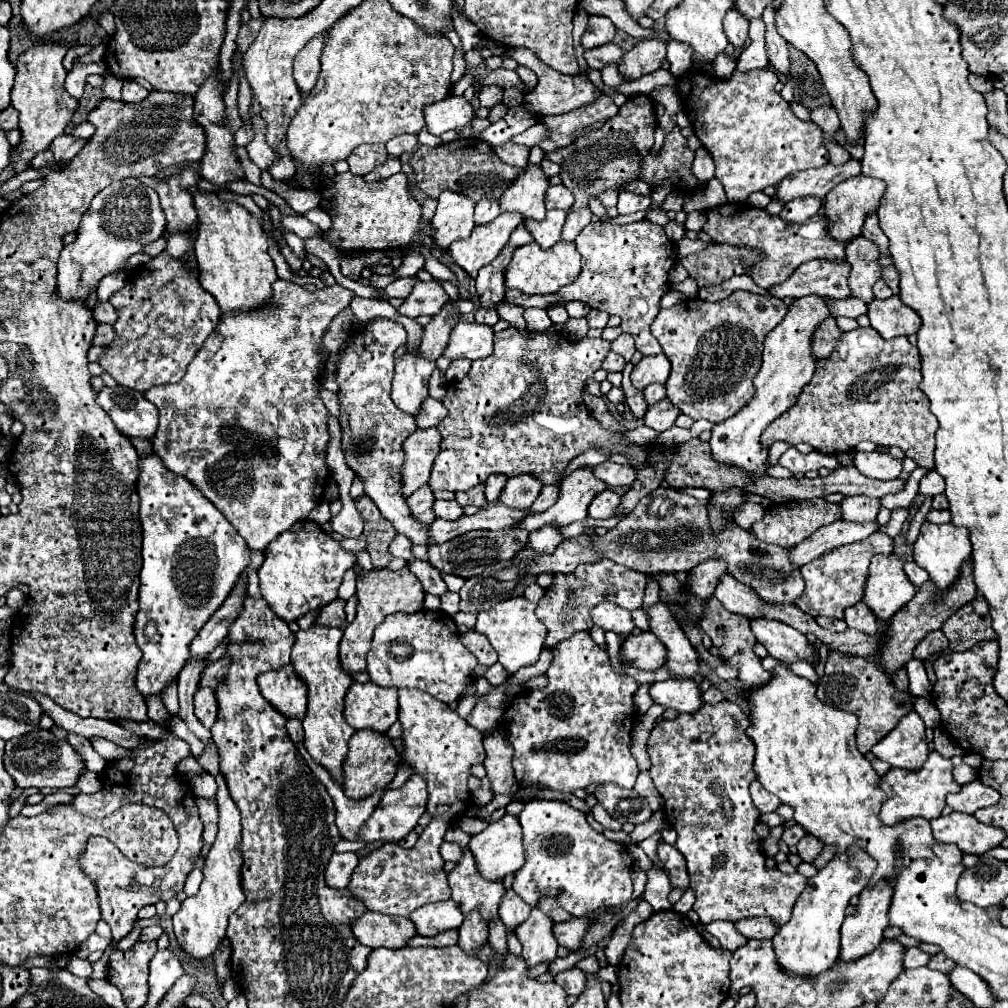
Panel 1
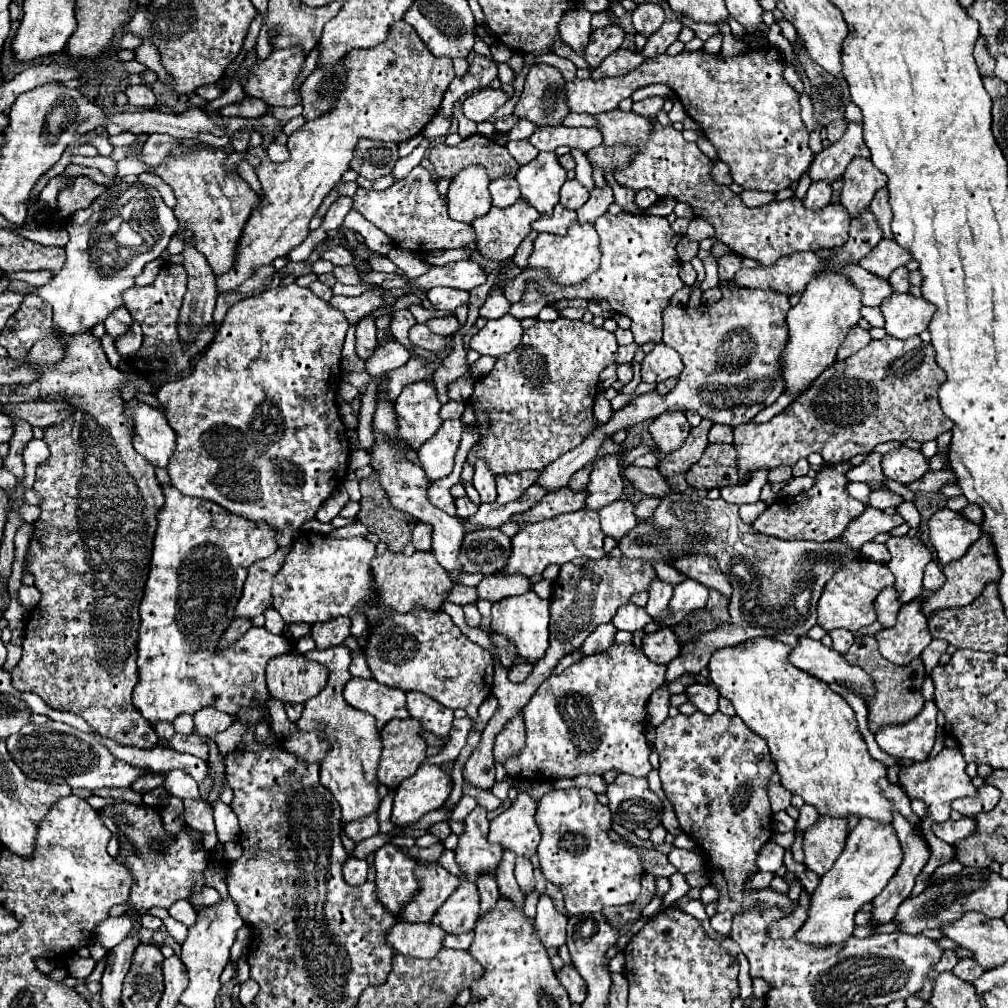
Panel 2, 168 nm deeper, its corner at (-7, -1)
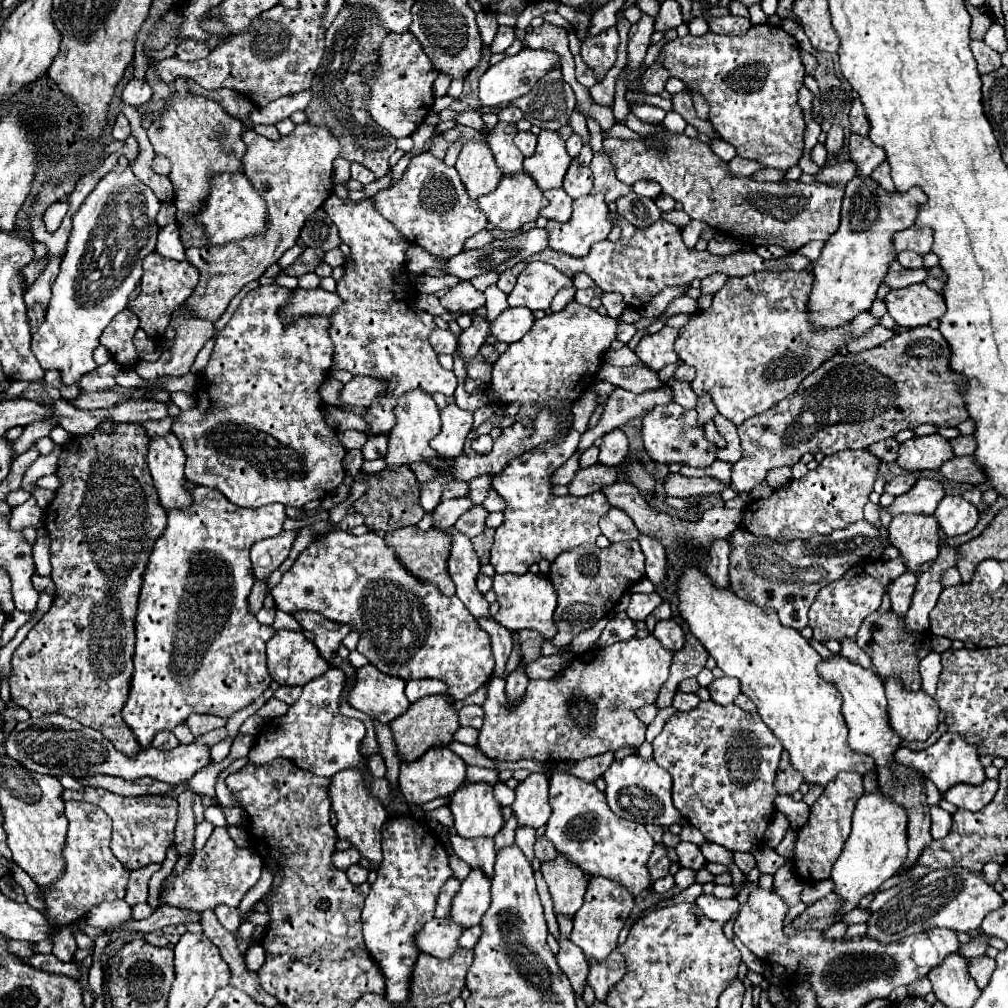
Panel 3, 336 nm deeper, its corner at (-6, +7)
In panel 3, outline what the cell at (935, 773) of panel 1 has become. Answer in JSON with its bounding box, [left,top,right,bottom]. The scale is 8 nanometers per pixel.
[897,733,985,793]

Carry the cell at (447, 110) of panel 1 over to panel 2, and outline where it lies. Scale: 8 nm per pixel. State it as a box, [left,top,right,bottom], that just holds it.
[462,87,508,123]

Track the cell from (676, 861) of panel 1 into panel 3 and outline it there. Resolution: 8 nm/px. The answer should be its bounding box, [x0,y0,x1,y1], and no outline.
[675,843,707,869]

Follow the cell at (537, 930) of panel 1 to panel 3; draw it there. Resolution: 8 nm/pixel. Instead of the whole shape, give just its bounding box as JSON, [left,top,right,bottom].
[541,853,589,915]

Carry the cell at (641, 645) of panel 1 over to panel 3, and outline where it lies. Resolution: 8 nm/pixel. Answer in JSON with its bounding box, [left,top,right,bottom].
[653,619,685,651]

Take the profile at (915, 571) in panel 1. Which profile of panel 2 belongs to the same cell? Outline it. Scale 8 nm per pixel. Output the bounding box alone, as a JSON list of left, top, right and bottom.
[924,561,944,591]

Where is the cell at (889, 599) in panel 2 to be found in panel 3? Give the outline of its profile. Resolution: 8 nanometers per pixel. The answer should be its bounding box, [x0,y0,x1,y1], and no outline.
[889,573,917,615]

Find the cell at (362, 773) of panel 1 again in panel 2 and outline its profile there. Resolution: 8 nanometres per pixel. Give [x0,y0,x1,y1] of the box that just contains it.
[378,719,426,789]

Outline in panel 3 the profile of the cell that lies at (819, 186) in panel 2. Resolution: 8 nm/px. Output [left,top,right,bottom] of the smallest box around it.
[815,159,857,185]

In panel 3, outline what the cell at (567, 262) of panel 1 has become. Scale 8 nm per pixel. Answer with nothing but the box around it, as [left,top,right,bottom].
[549,195,611,257]

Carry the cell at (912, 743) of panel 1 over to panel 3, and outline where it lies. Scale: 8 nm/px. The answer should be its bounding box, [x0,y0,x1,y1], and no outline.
[885,677,939,741]

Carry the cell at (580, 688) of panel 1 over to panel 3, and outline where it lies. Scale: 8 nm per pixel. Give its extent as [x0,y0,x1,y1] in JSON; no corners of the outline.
[477,635,673,761]

